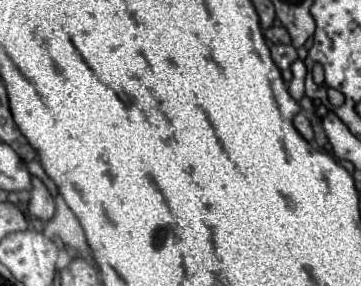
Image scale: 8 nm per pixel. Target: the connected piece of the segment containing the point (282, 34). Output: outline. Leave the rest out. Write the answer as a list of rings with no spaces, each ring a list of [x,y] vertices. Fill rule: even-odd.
[[[275,21],[275,25],[265,31],[265,39],[269,39],[271,43],[283,43],[283,45],[291,43],[291,37],[289,37],[287,29],[283,29],[283,25],[279,21]]]

